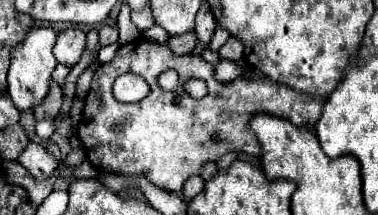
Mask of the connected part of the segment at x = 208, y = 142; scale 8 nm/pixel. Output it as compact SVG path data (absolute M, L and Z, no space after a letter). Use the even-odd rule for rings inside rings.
M136 39L132 43L122 45L114 59L110 63L102 63L92 79L92 89L88 91L86 99L84 99L84 109L82 109L82 119L80 125L76 129L76 135L86 151L88 161L102 171L112 171L112 173L122 173L122 175L146 175L154 185L168 189L172 193L180 193L182 185L188 177L198 175L200 167L206 161L216 161L220 159L224 153L230 151L244 151L250 155L260 155L260 145L258 139L254 135L254 131L250 129L250 119L256 113L268 113L268 115L276 115L282 119L288 119L290 123L296 123L296 127L304 127L308 131L316 129L316 123L322 115L324 109L324 101L326 97L318 97L318 95L306 95L302 91L290 89L288 85L280 85L280 83L272 83L270 79L244 79L238 77L230 83L218 83L212 75L214 67L208 65L206 61L202 61L198 55L176 55L172 53L172 49L168 49L168 45L158 45L154 41L142 41ZM166 69L174 69L178 73L178 87L176 91L164 91L158 85L158 75ZM120 73L138 73L146 79L146 83L150 85L150 95L138 103L120 103L114 99L112 95L112 83ZM188 79L204 79L208 83L208 95L202 99L192 99L182 83Z

